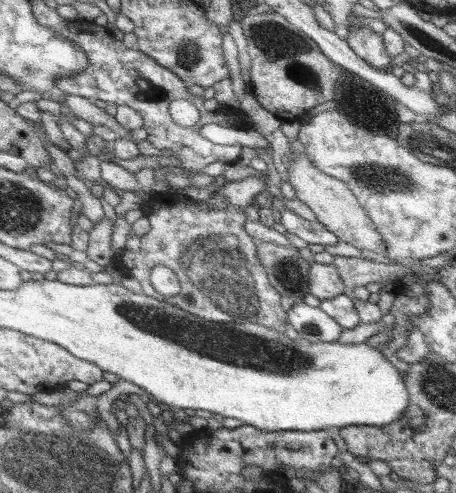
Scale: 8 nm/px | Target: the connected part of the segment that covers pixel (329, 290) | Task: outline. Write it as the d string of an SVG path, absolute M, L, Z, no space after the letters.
M312 263L308 277L309 293L321 301L344 292L345 284L338 270L331 265Z

